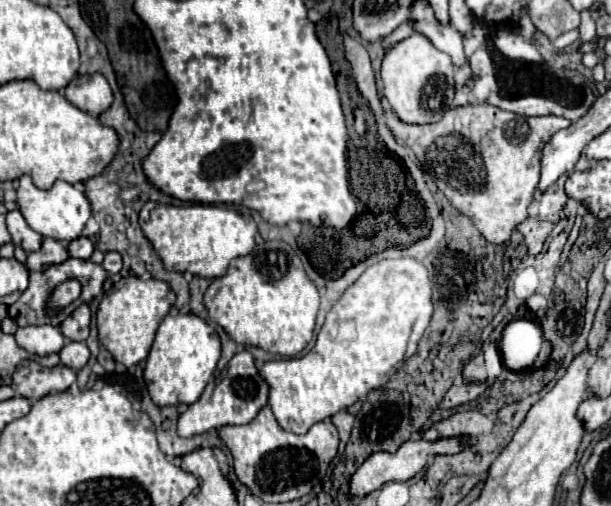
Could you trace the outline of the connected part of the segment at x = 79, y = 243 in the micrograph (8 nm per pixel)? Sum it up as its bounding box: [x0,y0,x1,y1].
[68,236,94,260]

